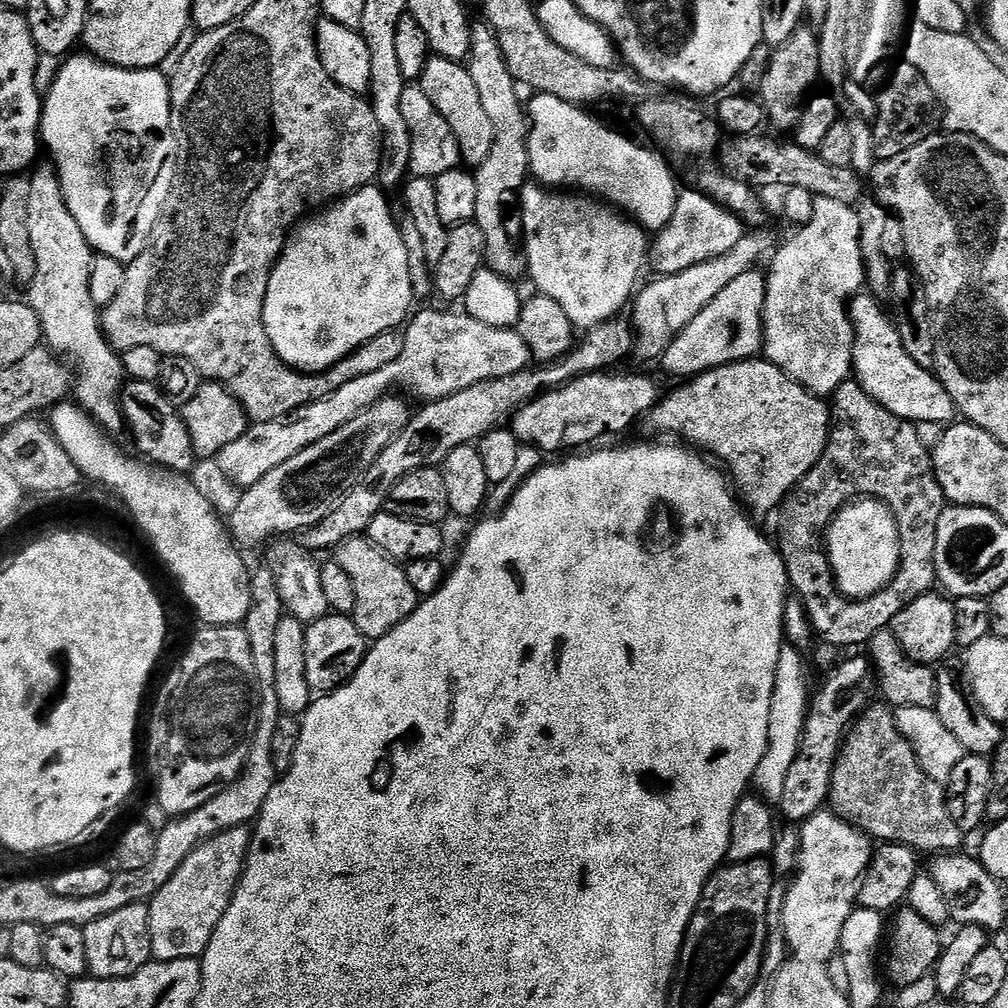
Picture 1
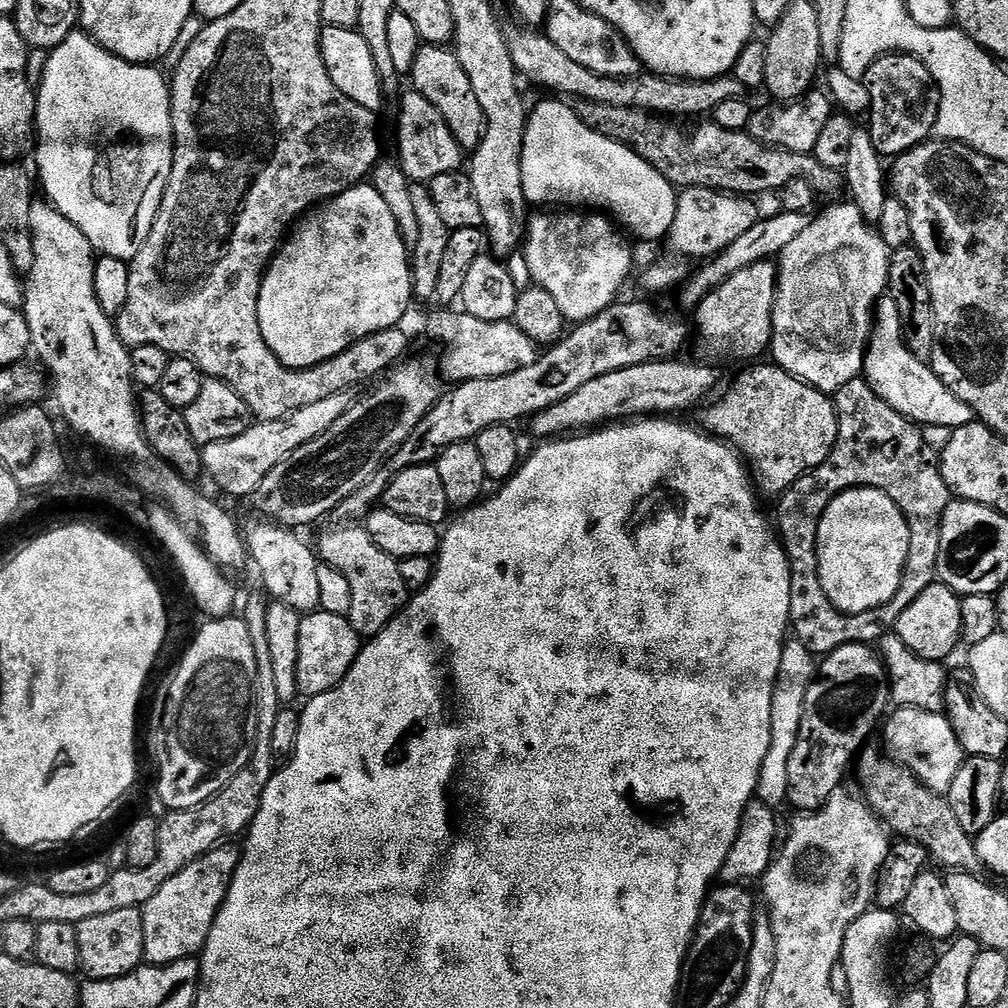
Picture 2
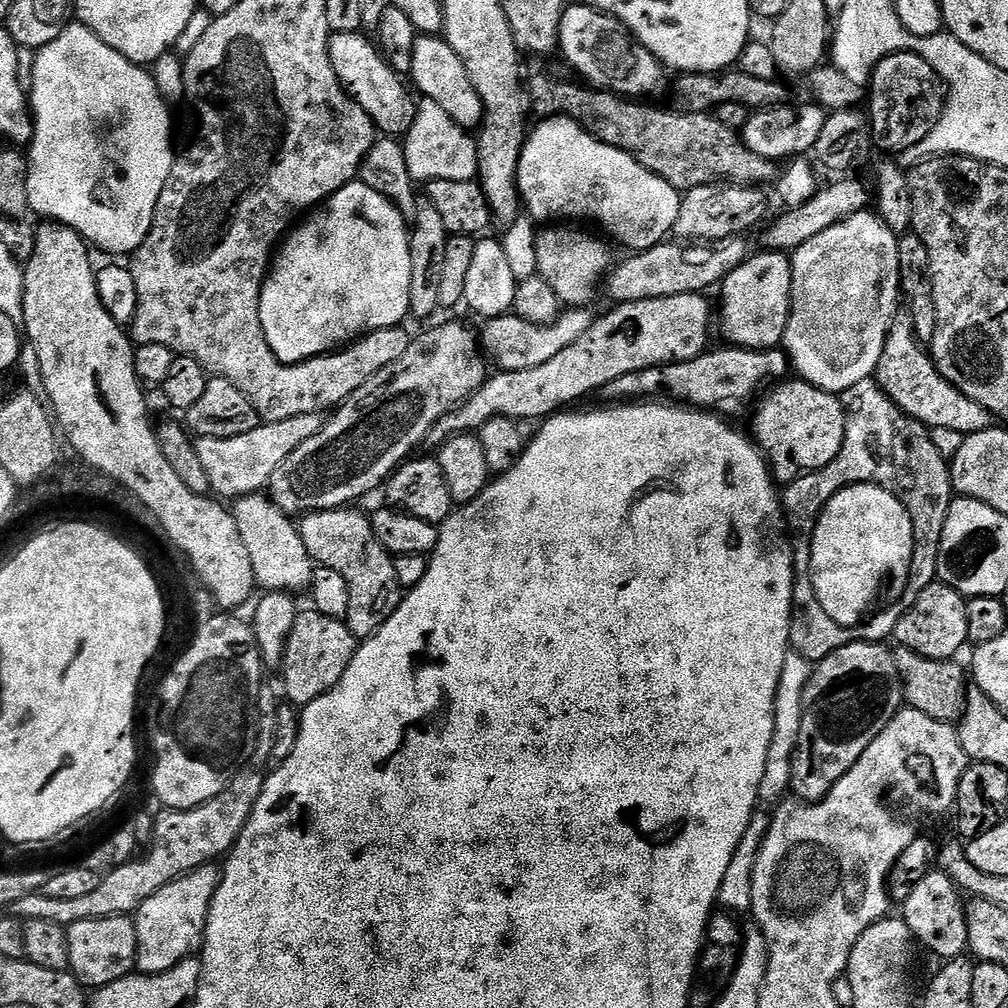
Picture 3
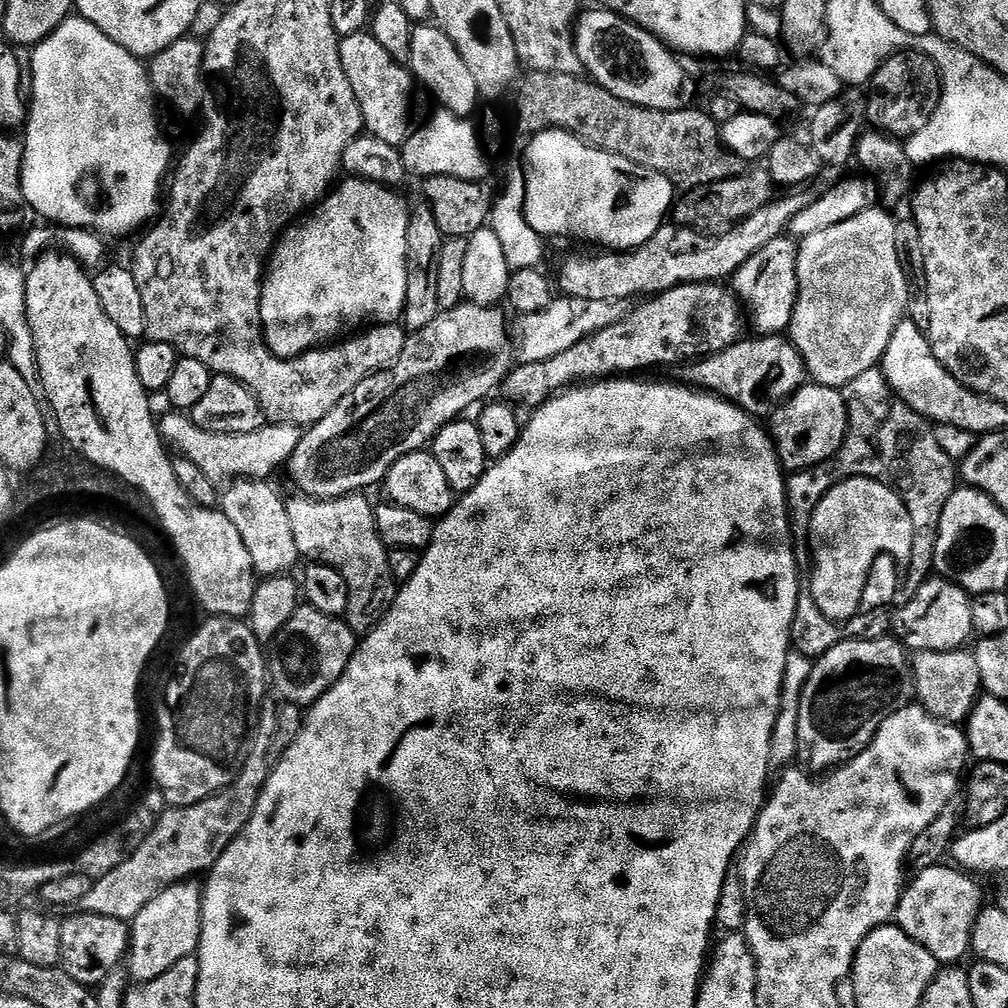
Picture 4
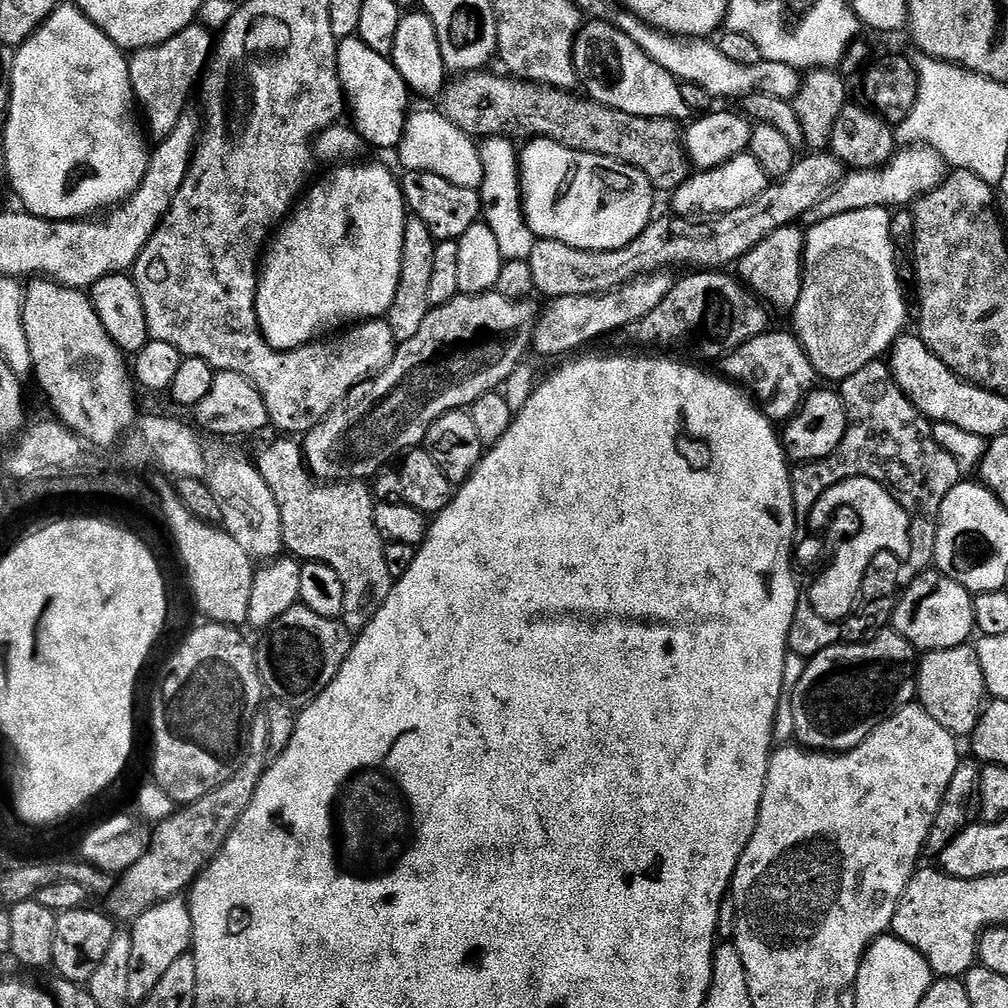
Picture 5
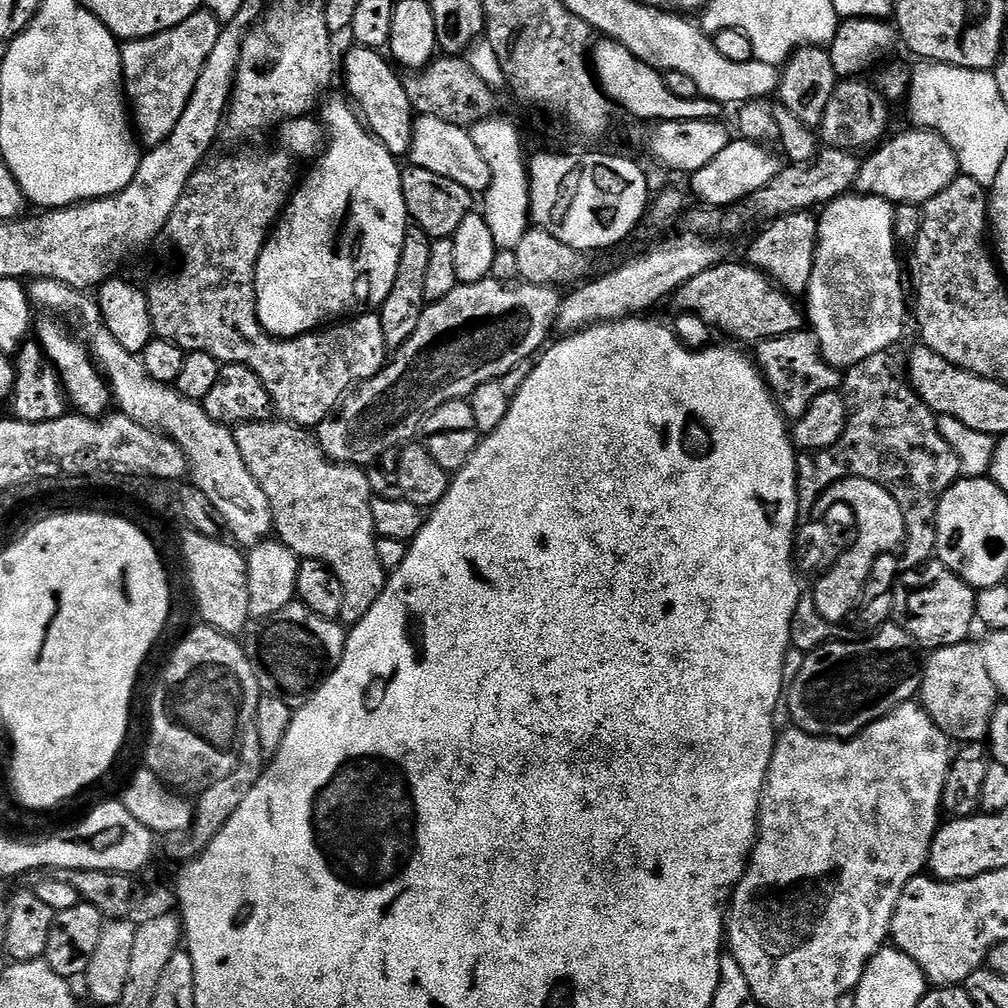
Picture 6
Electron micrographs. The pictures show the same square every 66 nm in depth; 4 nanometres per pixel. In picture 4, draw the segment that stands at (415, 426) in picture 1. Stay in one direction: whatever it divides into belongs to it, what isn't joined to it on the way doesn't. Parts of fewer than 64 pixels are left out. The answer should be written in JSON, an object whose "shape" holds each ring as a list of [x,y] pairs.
{"shape":[[[720,282],[710,284],[683,284],[658,296],[637,303],[636,309],[625,311],[624,317],[606,330],[590,334],[578,346],[546,362],[530,362],[513,367],[502,385],[503,399],[513,405],[525,404],[535,410],[553,396],[579,385],[621,374],[640,374],[643,368],[664,368],[667,364],[683,365],[697,357],[711,356],[713,352],[734,346],[745,335],[746,313],[731,287]]]}

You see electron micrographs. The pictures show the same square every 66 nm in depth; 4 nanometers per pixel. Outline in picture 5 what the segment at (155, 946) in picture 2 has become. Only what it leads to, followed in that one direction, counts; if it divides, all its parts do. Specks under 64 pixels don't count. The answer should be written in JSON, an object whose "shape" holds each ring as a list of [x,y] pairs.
{"shape":[[[171,896],[166,902],[158,902],[146,910],[131,925],[132,953],[130,953],[130,971],[128,974],[129,1002],[132,1006],[143,1005],[154,986],[162,982],[162,974],[178,962],[178,958],[189,955],[192,947],[192,915],[188,909],[187,899]]]}

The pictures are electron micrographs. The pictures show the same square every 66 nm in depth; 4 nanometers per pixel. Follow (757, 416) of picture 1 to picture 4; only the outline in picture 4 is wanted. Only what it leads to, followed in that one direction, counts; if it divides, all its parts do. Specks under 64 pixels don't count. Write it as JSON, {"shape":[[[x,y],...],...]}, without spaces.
{"shape":[[[805,383],[770,417],[770,435],[785,473],[825,464],[836,455],[848,433],[848,404],[841,389]]]}

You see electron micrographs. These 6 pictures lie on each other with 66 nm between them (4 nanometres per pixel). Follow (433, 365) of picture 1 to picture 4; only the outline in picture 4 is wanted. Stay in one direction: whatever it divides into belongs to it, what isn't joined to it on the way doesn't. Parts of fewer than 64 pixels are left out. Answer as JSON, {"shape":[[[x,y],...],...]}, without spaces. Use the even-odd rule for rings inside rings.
{"shape":[[[561,295],[553,298],[544,312],[530,312],[519,317],[520,337],[514,340],[514,352],[520,364],[530,362],[546,362],[546,358],[554,358],[554,354],[562,354],[570,350],[570,346],[578,346],[590,334],[598,330],[606,330],[606,326],[614,326],[624,317],[626,308],[623,303],[607,300],[606,302],[590,302],[590,298],[574,298]],[[169,413],[158,422],[161,438],[173,451],[194,462],[206,478],[218,486],[237,479],[269,479],[279,466],[281,469],[287,465],[302,435],[302,430],[290,423],[265,424],[248,434],[214,434],[213,431],[202,430],[185,413]]]}

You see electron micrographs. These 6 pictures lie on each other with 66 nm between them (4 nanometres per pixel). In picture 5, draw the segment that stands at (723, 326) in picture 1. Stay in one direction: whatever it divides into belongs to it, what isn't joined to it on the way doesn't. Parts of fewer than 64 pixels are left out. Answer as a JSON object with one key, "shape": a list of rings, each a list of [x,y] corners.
{"shape":[[[800,226],[783,228],[770,238],[766,238],[750,254],[740,259],[738,265],[739,279],[743,280],[765,304],[780,312],[791,313],[796,307],[804,285],[804,241],[805,229]]]}

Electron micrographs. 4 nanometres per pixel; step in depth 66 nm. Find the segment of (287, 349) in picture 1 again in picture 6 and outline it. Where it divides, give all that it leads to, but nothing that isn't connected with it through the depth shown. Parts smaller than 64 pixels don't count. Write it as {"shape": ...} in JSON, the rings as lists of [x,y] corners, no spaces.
{"shape":[[[347,99],[332,100],[328,105],[325,103],[324,118],[322,125],[326,133],[327,144],[323,152],[318,157],[317,168],[312,168],[308,172],[308,177],[303,177],[302,183],[293,191],[292,198],[280,214],[280,219],[276,221],[269,237],[264,241],[264,249],[258,258],[256,267],[256,313],[260,319],[260,325],[277,338],[291,338],[315,333],[341,318],[351,318],[365,314],[375,313],[386,302],[386,294],[390,294],[390,286],[394,286],[394,278],[398,274],[398,262],[402,258],[402,246],[410,227],[410,217],[406,198],[402,194],[402,178],[400,177],[402,168],[397,157],[386,150],[376,141],[375,136],[368,131],[358,115],[357,109],[353,107]]]}

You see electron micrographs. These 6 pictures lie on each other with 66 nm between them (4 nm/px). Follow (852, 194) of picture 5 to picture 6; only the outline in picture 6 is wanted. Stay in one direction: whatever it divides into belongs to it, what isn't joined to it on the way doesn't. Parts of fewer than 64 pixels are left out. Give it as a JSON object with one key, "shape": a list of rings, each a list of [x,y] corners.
{"shape":[[[911,130],[881,143],[860,166],[855,191],[877,196],[893,206],[916,204],[922,206],[930,198],[942,194],[961,175],[960,163],[954,150],[939,132]]]}

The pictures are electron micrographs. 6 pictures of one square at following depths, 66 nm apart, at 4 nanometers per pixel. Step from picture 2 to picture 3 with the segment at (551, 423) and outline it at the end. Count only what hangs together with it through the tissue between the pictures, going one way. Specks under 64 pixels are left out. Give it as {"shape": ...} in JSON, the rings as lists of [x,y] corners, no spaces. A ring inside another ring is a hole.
{"shape":[[[719,347],[705,350],[701,356],[695,356],[686,362],[674,362],[664,364],[661,368],[622,374],[622,378],[614,378],[612,382],[605,385],[602,389],[603,395],[608,395],[609,401],[612,402],[640,402],[645,398],[659,397],[656,396],[659,392],[665,392],[668,395],[665,397],[669,401],[701,410],[719,409],[721,413],[729,414],[728,412],[740,411],[748,403],[751,405],[761,389],[773,382],[783,381],[789,375],[788,355],[779,347]],[[763,384],[768,385],[763,386]],[[719,404],[721,409],[718,407]]]}

